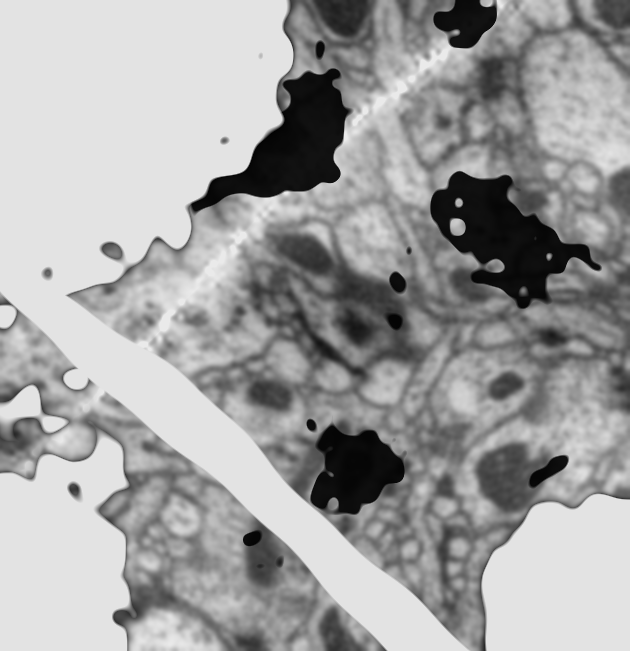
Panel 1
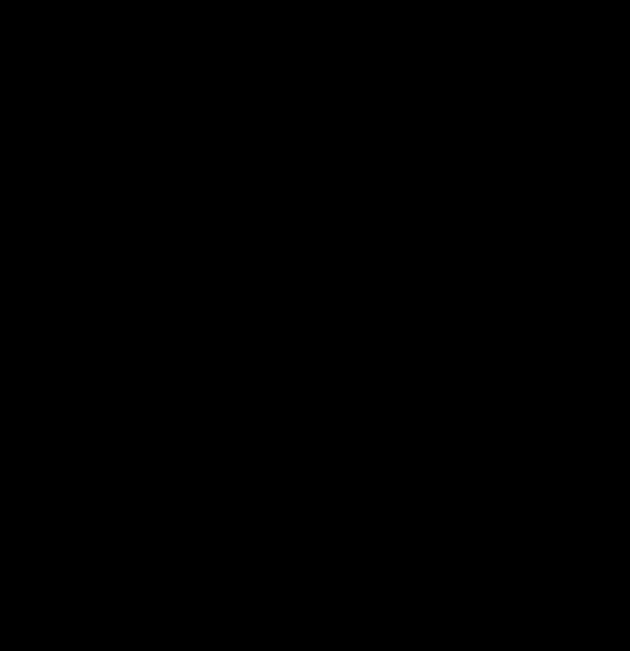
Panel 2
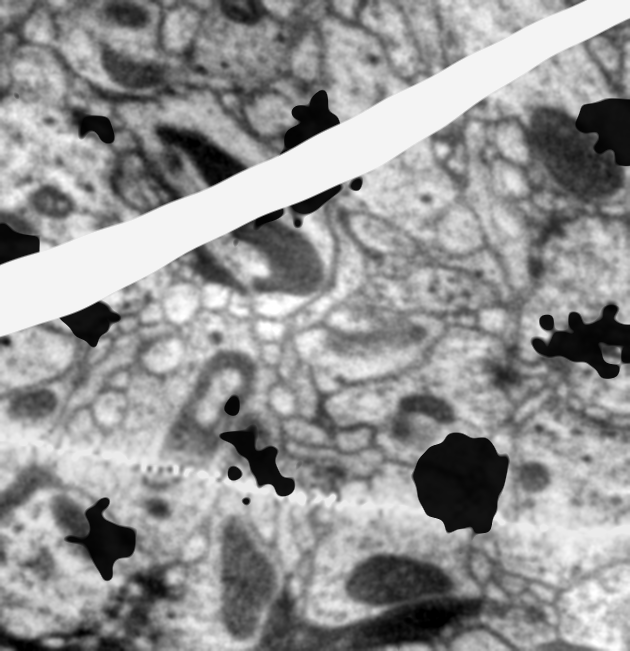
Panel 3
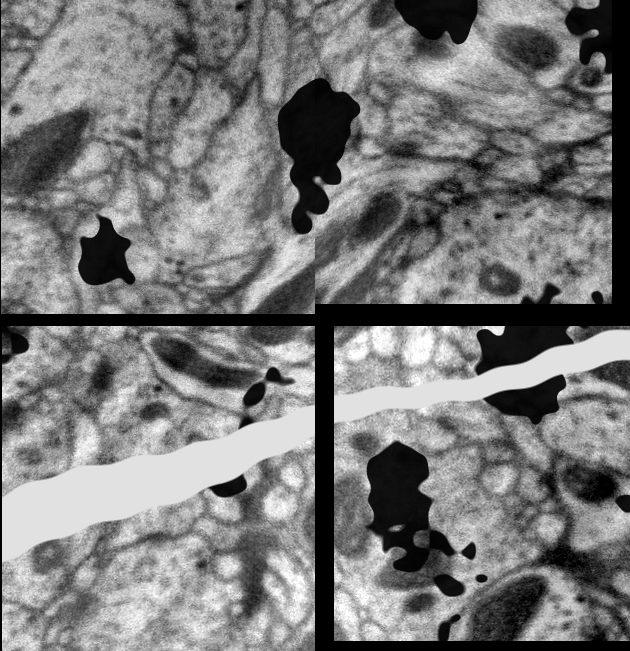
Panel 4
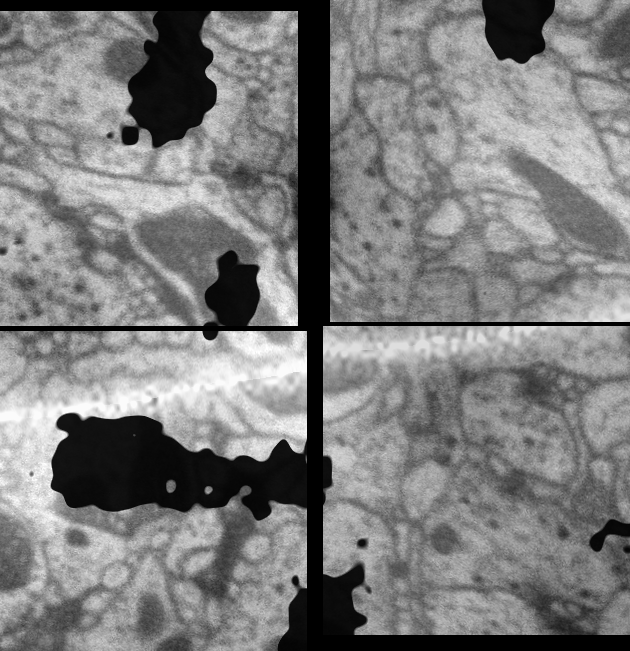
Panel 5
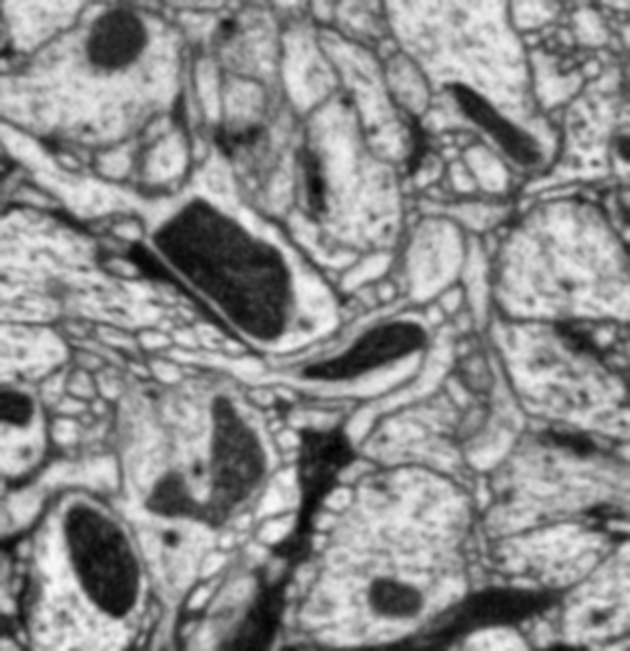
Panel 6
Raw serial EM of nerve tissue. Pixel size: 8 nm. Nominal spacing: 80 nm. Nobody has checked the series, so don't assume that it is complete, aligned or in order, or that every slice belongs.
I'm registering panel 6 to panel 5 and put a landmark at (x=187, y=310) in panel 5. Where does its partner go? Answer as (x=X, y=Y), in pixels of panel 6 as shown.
(x=222, y=321)

